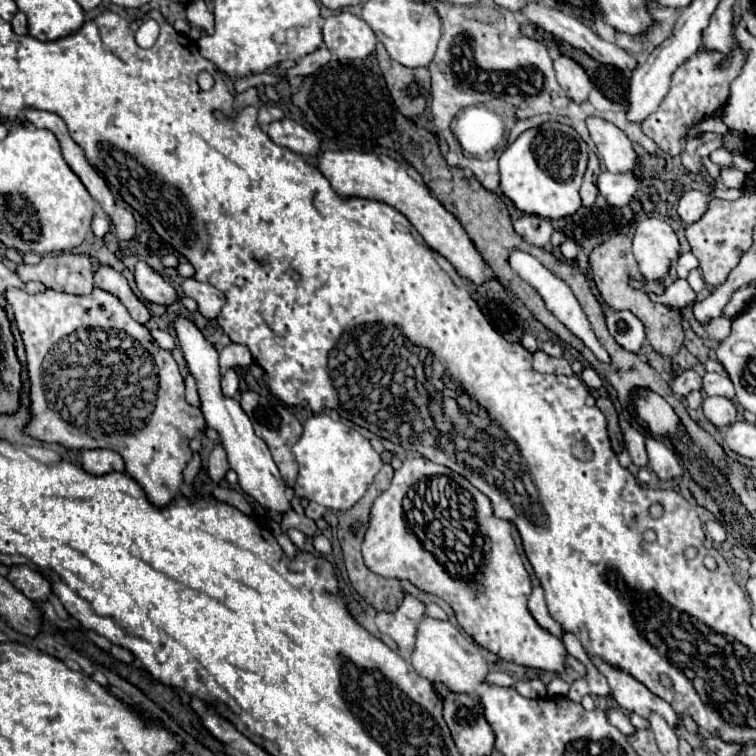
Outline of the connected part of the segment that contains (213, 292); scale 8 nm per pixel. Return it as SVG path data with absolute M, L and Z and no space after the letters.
M187 278L183 282L183 292L185 292L185 296L193 298L199 304L199 312L211 320L219 316L223 304L225 304L223 292L219 292L215 286L207 284L207 282L199 282L195 278Z

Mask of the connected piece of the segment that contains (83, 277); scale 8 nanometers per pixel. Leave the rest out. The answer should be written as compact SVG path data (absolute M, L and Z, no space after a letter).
M61 252L55 256L43 256L35 266L19 266L17 274L23 282L39 280L47 288L69 294L89 294L93 290L93 264L89 256Z

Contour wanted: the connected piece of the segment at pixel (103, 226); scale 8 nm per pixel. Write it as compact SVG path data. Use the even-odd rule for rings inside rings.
M101 212L95 214L91 228L93 228L93 234L95 236L105 236L109 232L109 218L105 214L101 214Z

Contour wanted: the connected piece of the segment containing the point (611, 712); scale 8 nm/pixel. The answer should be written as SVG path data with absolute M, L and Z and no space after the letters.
M609 708L609 710L607 710L607 720L609 720L613 726L617 726L625 736L629 736L629 734L635 732L633 724L629 722L629 718L627 718L621 710L617 710L617 708Z

